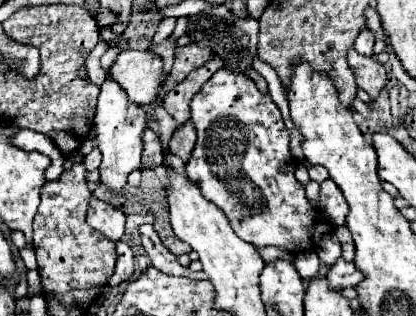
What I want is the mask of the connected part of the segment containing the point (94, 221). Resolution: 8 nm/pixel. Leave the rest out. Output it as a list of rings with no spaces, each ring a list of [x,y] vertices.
[[[97,198],[89,200],[89,210],[87,210],[87,224],[107,236],[109,240],[117,242],[123,236],[125,230],[125,214],[115,210],[111,204],[101,202]]]

